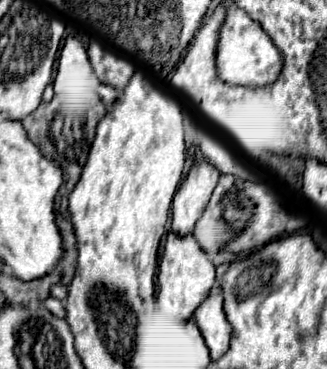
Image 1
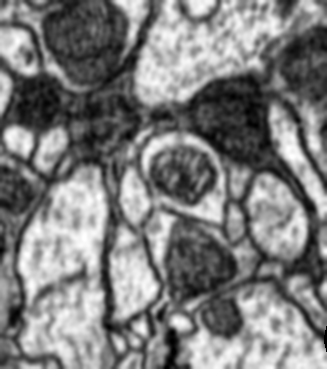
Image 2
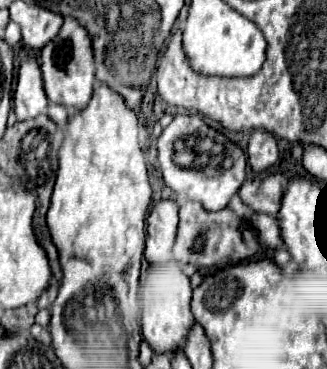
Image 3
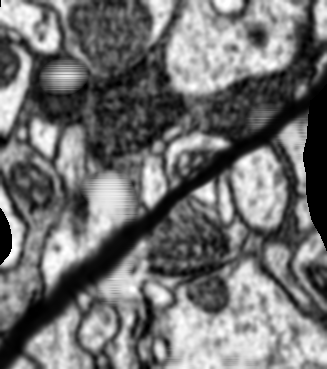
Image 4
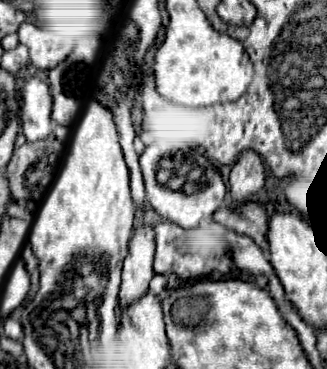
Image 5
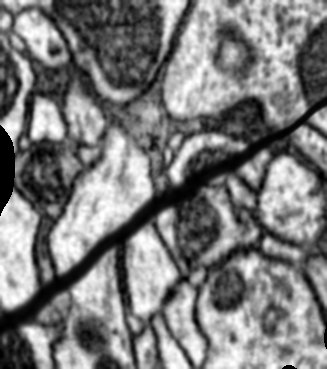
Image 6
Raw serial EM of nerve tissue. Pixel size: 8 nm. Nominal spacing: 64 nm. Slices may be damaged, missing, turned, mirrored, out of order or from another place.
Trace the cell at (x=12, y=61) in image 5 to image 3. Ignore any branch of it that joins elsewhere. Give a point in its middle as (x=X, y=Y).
(x=12, y=32)

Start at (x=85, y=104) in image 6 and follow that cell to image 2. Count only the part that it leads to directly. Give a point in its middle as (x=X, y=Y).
(x=52, y=143)

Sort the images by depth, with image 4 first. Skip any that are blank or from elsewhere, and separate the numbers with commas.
4, 2, 6, 1, 3, 5

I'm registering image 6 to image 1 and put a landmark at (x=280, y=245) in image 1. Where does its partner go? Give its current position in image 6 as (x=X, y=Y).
(x=237, y=258)

